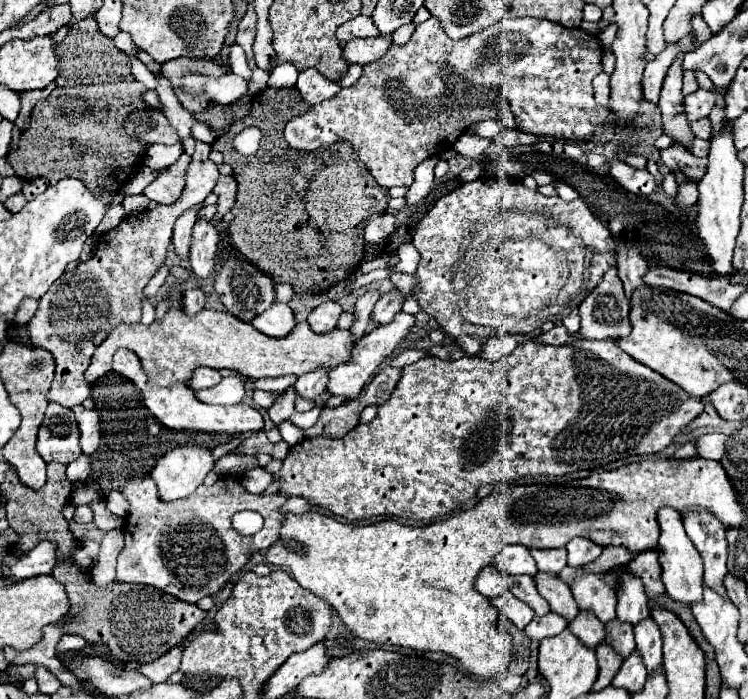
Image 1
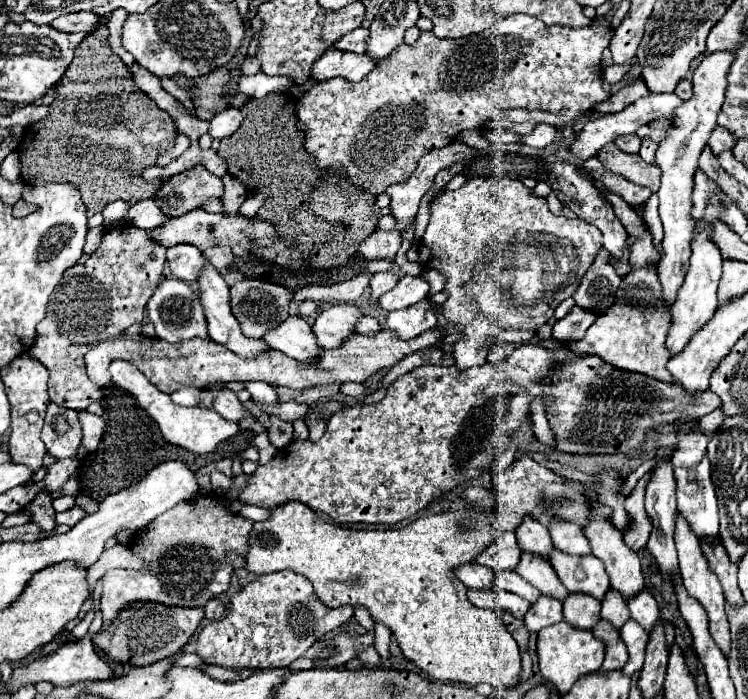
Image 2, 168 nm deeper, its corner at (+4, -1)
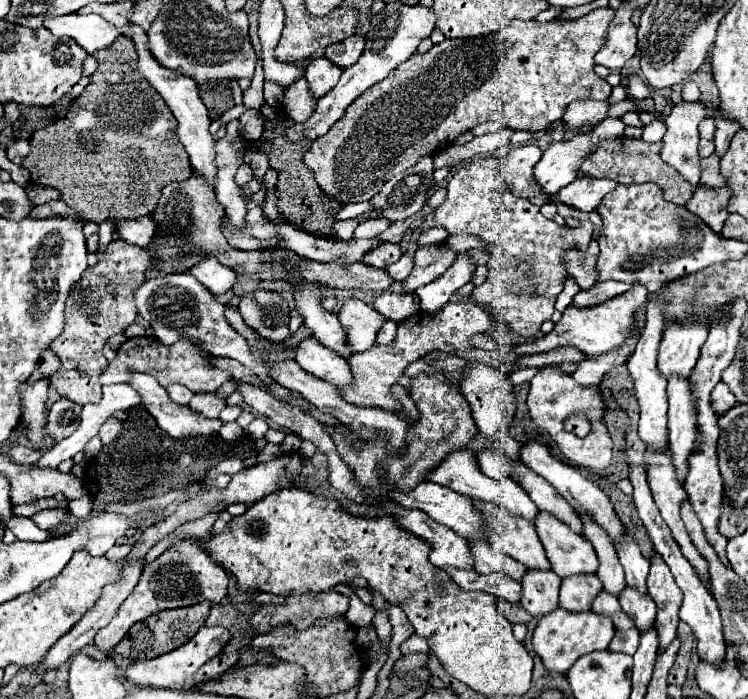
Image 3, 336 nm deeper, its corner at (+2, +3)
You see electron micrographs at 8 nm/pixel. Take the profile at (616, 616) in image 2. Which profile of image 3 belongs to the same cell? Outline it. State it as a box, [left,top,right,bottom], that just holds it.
[580,512,626,596]

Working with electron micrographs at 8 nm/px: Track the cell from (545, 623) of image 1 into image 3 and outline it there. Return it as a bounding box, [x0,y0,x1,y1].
[520,570,560,616]

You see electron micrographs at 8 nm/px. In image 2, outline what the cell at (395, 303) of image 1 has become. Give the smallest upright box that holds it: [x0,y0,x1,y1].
[380,276,428,312]

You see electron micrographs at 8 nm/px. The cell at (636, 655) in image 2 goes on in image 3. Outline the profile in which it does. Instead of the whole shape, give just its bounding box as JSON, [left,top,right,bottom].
[618,584,656,632]

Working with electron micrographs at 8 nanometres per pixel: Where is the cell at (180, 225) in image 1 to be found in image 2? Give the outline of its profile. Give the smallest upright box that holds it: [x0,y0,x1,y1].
[168,244,206,282]

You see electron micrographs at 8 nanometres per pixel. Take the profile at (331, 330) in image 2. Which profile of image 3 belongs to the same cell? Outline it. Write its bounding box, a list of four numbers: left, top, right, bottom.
[338,300,386,352]

